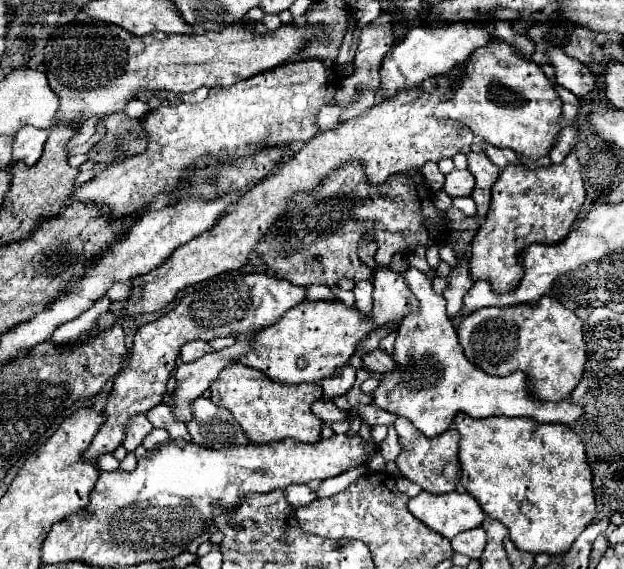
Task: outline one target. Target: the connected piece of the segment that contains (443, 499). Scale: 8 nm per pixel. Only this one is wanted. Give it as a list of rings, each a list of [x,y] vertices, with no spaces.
[[[420,492],[416,498],[408,502],[408,510],[422,524],[426,524],[430,530],[442,534],[448,540],[464,530],[478,528],[484,520],[484,510],[468,492]]]

